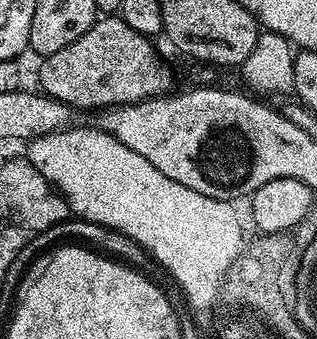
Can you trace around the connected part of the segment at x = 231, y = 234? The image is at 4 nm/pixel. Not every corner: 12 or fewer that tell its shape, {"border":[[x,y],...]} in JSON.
{"border":[[73,125],[26,157],[77,219],[130,236],[196,304],[238,261],[233,207]]}

